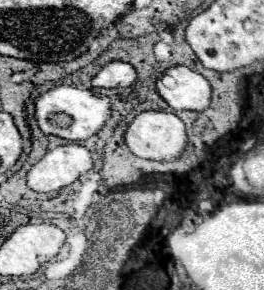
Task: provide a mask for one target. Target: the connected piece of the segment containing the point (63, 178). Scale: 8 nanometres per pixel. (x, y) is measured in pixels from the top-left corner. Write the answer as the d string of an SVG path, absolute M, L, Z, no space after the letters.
M77 143L49 149L29 171L27 185L33 191L59 191L93 167L89 149Z

